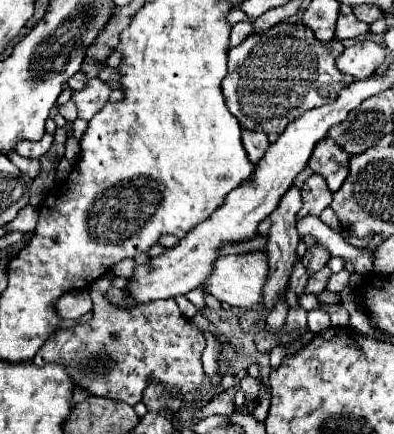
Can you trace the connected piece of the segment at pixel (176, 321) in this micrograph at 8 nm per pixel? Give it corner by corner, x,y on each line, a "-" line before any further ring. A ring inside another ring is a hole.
107,276
93,282
93,318
87,324
53,332
35,354
33,364
43,366
47,362
59,362
69,368
67,374
73,378
75,388
83,388
91,396
121,400
129,406
141,402
143,390
149,382
163,384
163,390
171,396
185,396
187,392
199,390
205,378
201,366
205,336
191,320
181,314
175,300
169,298
141,304
131,310
119,310
105,300
105,290

